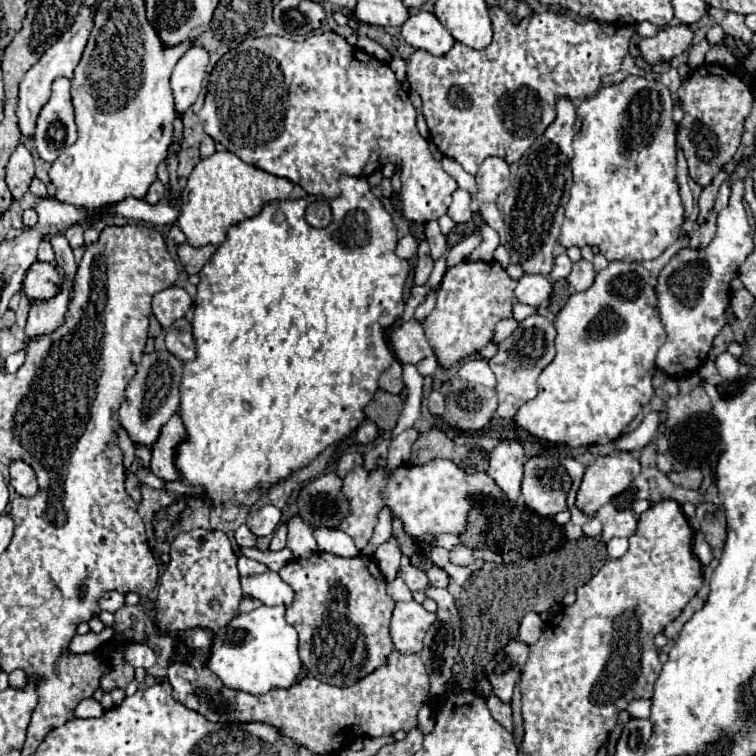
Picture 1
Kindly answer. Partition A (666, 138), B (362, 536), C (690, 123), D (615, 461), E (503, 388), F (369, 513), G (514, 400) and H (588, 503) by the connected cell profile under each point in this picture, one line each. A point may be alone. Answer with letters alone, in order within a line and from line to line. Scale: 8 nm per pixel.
A
B F
C
D H
E G

